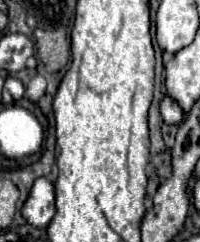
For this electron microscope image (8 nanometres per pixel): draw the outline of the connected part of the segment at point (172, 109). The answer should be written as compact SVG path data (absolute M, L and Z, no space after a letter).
M168 96L162 100L160 104L160 114L164 118L166 124L180 124L182 122L182 110L178 108L178 104L174 100L170 100Z

